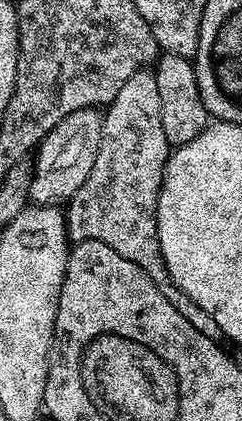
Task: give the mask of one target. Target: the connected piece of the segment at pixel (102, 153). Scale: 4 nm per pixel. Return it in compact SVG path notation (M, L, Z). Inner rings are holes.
M139 67L119 89L113 102L108 105L102 118L102 138L96 151L96 163L92 163L92 171L83 185L69 198L65 206L68 237L71 242L99 241L108 243L108 247L115 249L124 259L139 265L141 269L160 287L160 295L192 323L198 331L208 335L208 339L216 342L223 340L220 327L212 319L212 315L198 308L198 304L184 291L180 291L170 278L166 264L162 262L162 253L158 249L158 196L162 190L162 177L166 174L166 163L170 159L172 146L164 135L164 123L158 125L160 117L160 91L156 87L156 79L149 68Z

